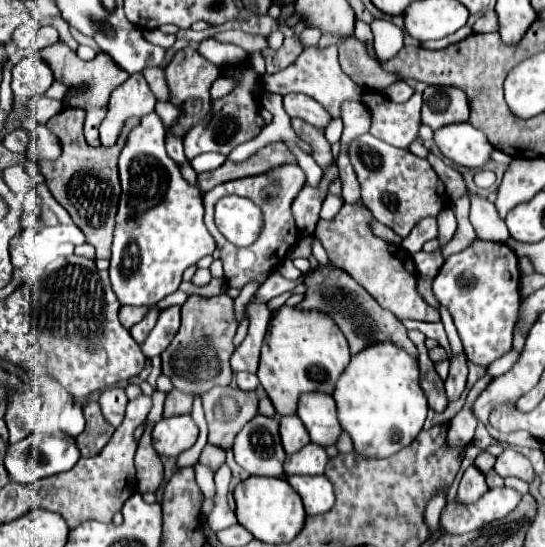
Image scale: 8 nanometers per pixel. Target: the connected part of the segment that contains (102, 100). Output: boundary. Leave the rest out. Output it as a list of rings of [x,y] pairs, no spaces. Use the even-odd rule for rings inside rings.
[[[62,41],[42,49],[38,53],[38,57],[42,57],[46,63],[50,63],[50,69],[54,73],[54,79],[68,85],[70,89],[78,89],[80,83],[88,83],[88,99],[72,99],[72,107],[82,107],[86,109],[86,121],[84,121],[84,137],[90,145],[100,145],[100,137],[98,137],[98,127],[106,115],[106,107],[108,107],[108,97],[112,93],[112,89],[116,89],[118,85],[122,85],[122,81],[128,79],[128,73],[124,69],[120,69],[106,53],[100,53],[100,57],[92,59],[92,61],[82,61],[70,47],[66,47]]]

